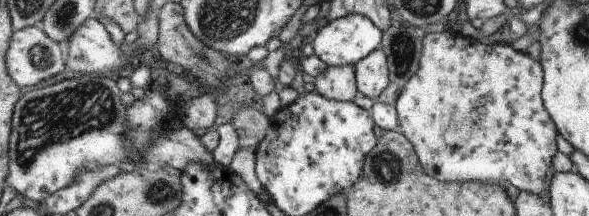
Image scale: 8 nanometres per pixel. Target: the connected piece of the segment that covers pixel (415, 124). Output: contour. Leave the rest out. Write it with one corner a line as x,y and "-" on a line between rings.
442,30
441,32
427,32
421,40
421,53
419,56
419,65
406,81
402,90
398,93
395,100
395,111
397,114
398,130
410,141
414,147
414,152
418,156
418,162
422,166
422,170
438,180
478,180
478,182
494,182
503,190
506,184
512,184
514,188
523,190
529,193
538,194
542,190
542,182
546,178
546,174
550,172
550,160
556,154
556,136
557,130
546,112
541,99
541,86
542,86
543,72
538,61
532,60
526,54
520,51
514,51
510,44
493,43
493,44
474,44
469,38
464,38
459,33
452,31

